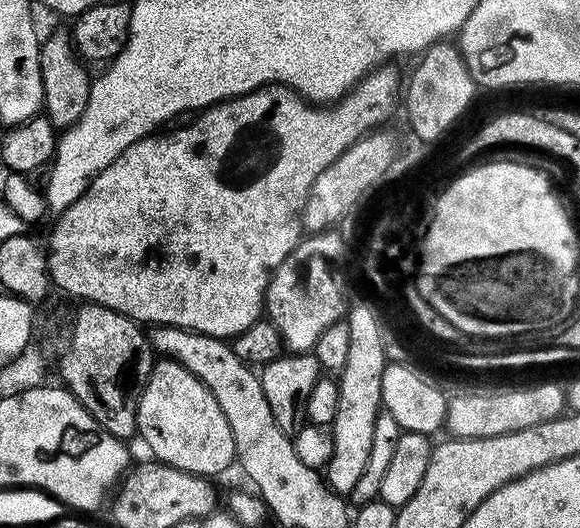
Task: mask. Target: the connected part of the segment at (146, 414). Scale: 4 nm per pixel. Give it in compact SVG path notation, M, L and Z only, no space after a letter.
M159 358L138 395L138 430L150 446L155 460L181 471L215 477L235 462L234 438L224 417L224 409L209 389L184 365L174 359Z

